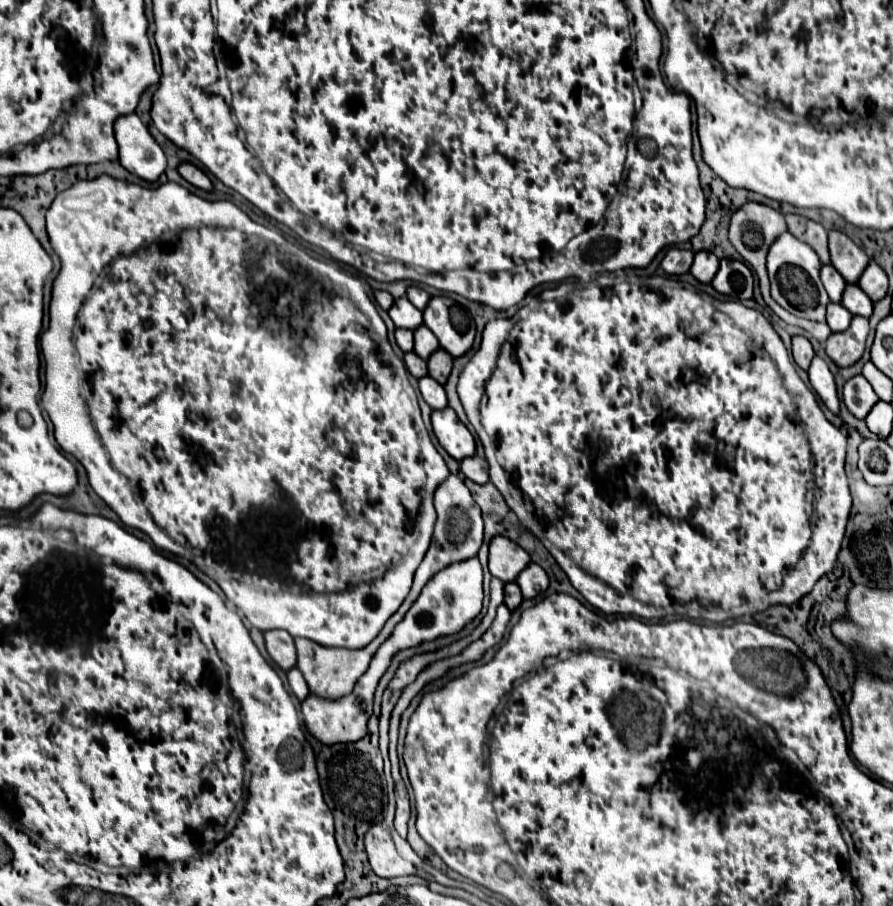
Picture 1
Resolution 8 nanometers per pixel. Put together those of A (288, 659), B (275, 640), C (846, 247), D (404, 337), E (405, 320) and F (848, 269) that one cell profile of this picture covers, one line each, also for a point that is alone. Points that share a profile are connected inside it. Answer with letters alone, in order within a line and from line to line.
A B
C F
D
E

